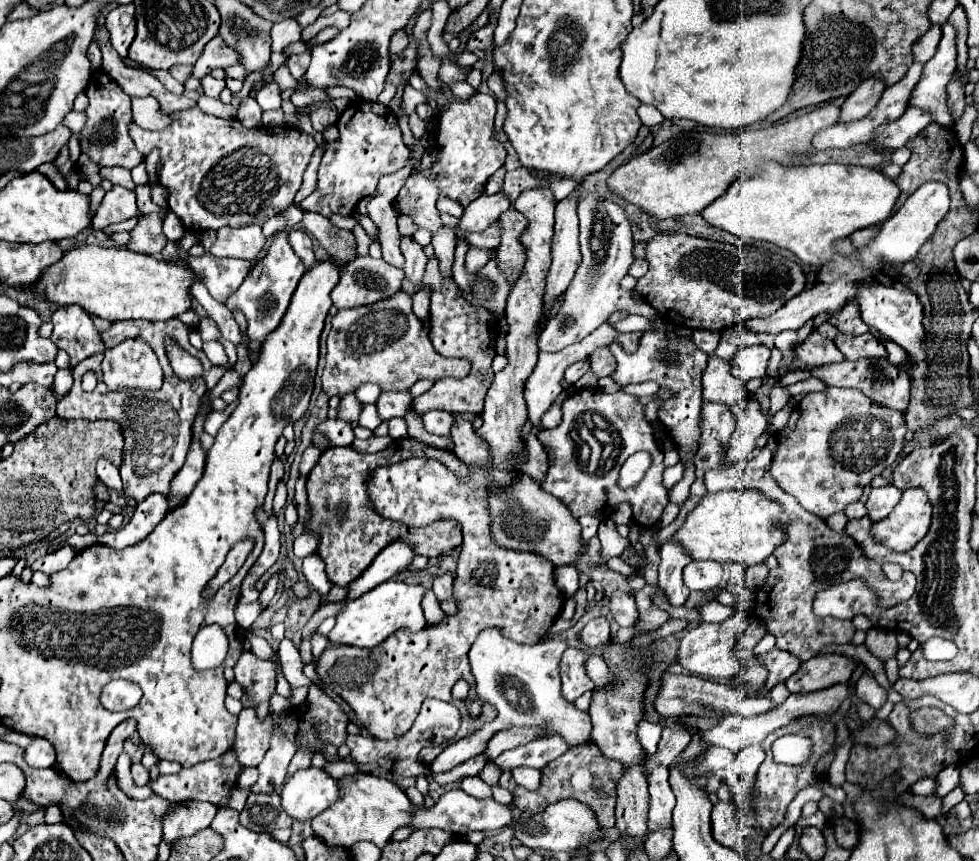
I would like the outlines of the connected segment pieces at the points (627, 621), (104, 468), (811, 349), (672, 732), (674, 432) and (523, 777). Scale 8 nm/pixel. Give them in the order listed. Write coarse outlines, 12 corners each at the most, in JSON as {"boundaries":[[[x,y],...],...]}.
{"boundaries":[[[617,590],[609,604],[613,618],[623,626],[639,620],[631,594]],[[99,460],[97,476],[107,488],[115,490],[135,506],[123,488],[119,470],[111,462]],[[817,330],[797,346],[795,360],[807,372],[827,362],[841,362],[833,340]],[[665,720],[659,748],[645,760],[645,774],[669,768],[687,748],[691,734]],[[647,330],[635,352],[607,346],[621,384],[653,380],[683,464],[701,438],[707,354],[691,338]],[[515,768],[517,786],[537,790],[541,772],[535,768]]]}

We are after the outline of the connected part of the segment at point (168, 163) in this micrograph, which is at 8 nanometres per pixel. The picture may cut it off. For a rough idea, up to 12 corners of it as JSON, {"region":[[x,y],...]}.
{"region":[[197,106],[149,132],[187,230],[291,206],[317,146]]}

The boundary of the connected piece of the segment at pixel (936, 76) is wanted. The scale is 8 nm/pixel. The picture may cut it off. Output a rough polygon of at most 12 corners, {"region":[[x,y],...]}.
{"region":[[957,30],[943,38],[925,64],[911,106],[931,108],[941,126],[953,126],[945,86],[957,68]]}

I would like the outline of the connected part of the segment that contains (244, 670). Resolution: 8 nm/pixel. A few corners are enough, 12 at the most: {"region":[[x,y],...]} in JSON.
{"region":[[245,650],[233,670],[255,706],[271,700],[277,656]]}

